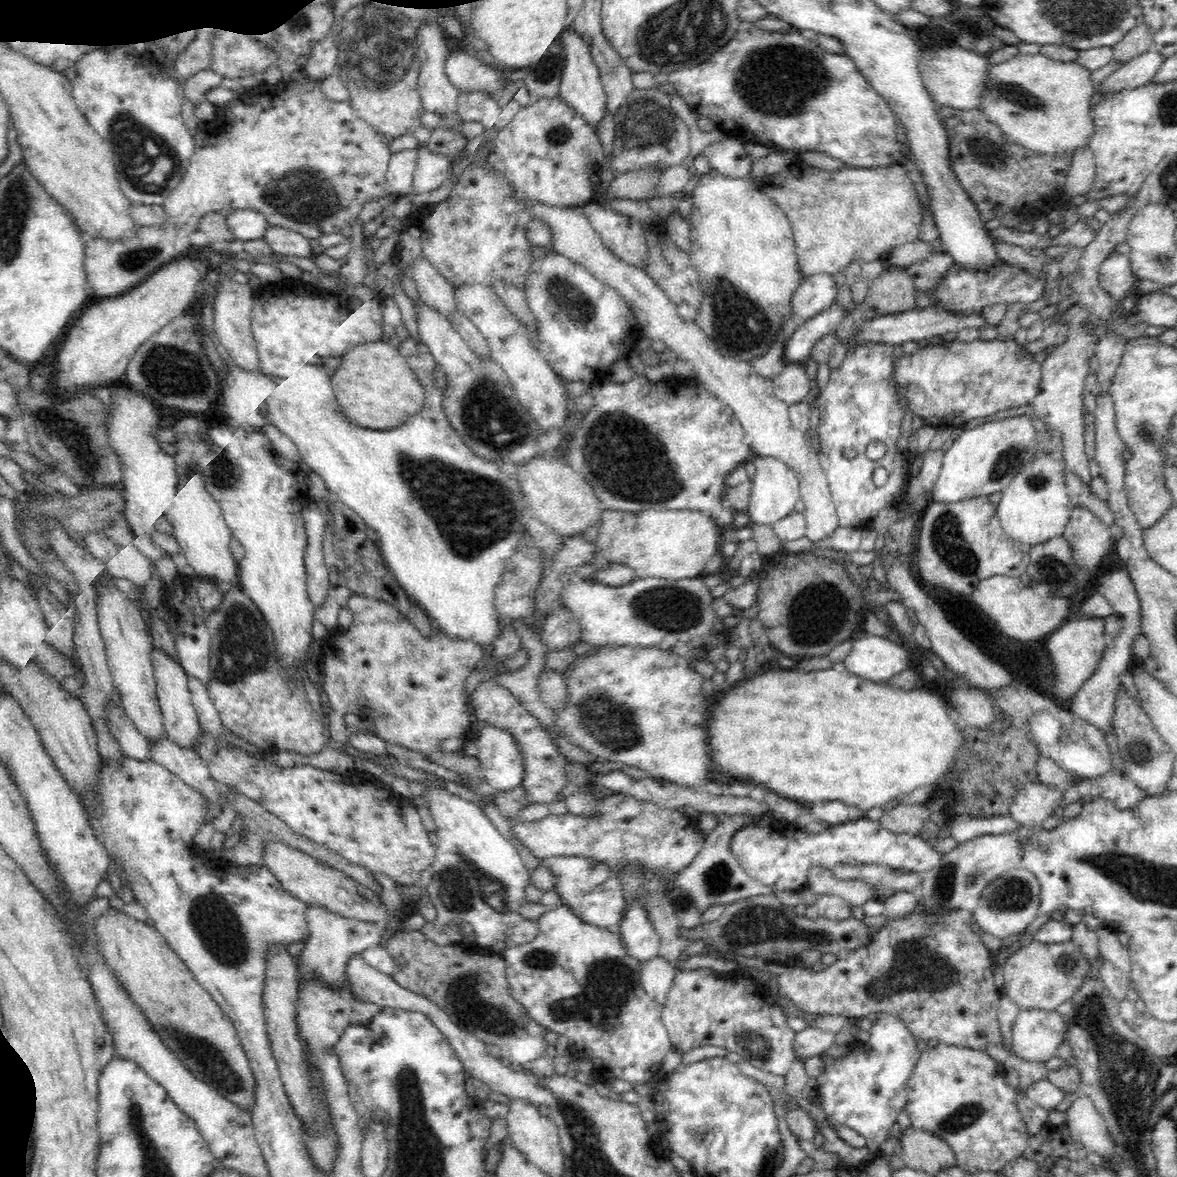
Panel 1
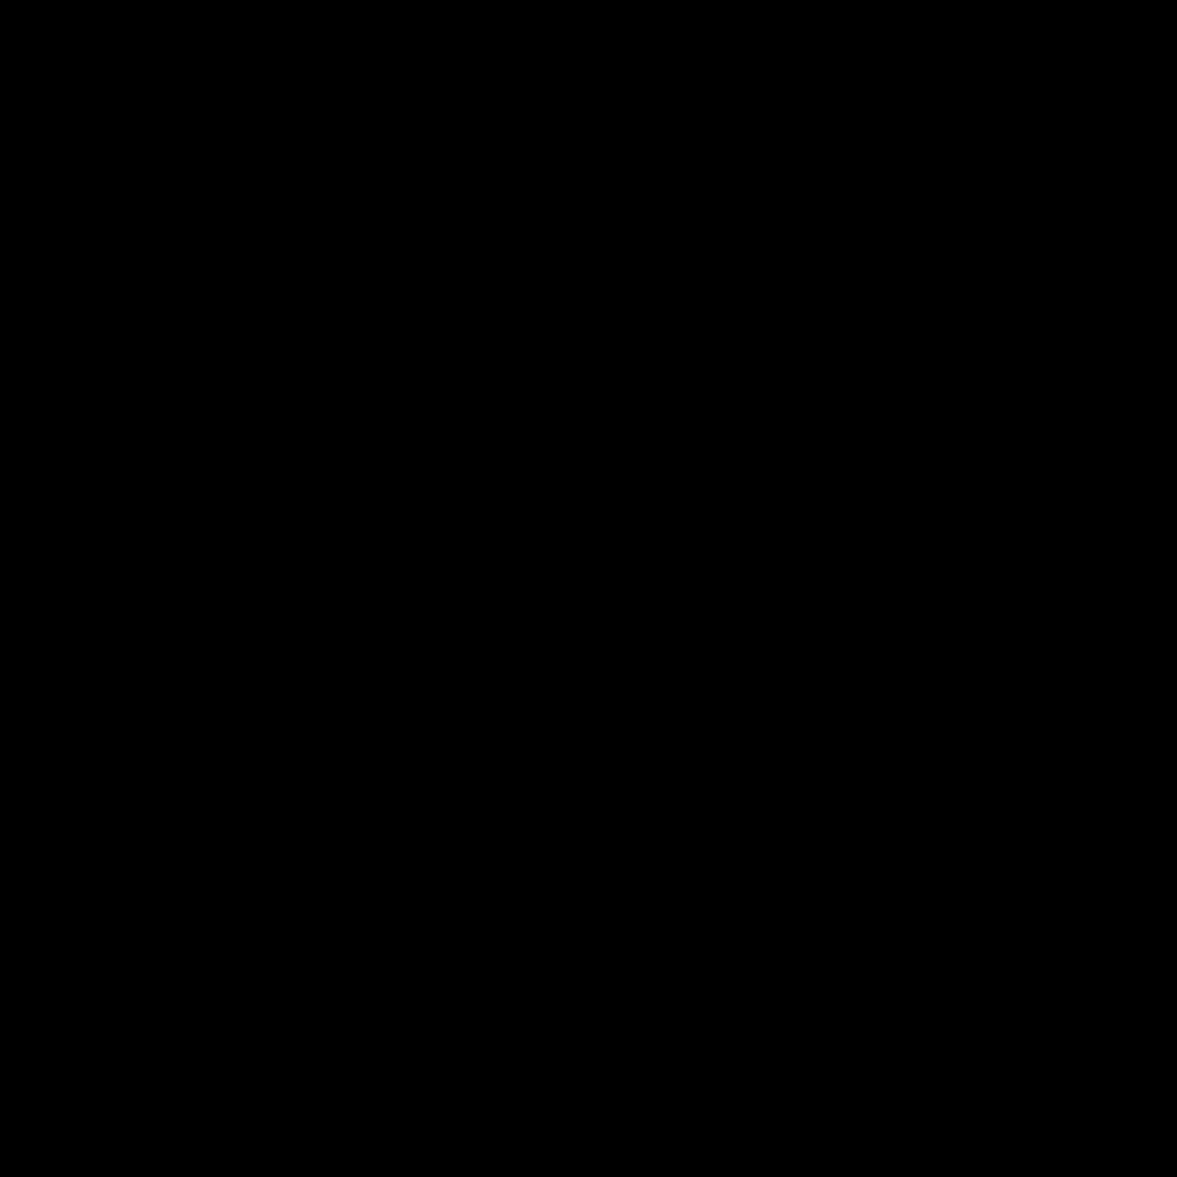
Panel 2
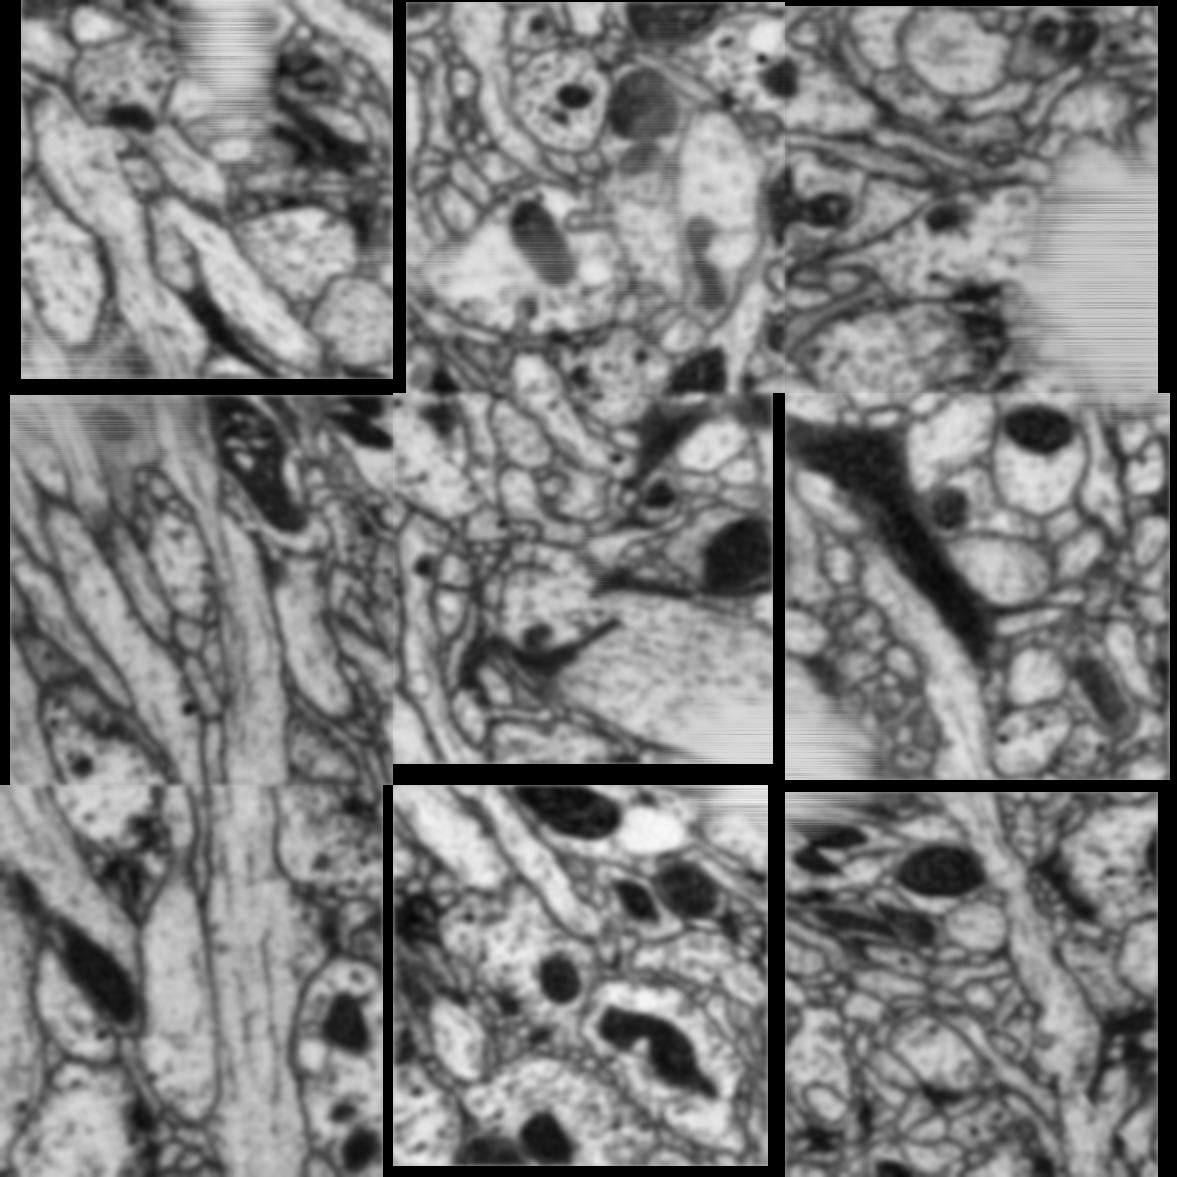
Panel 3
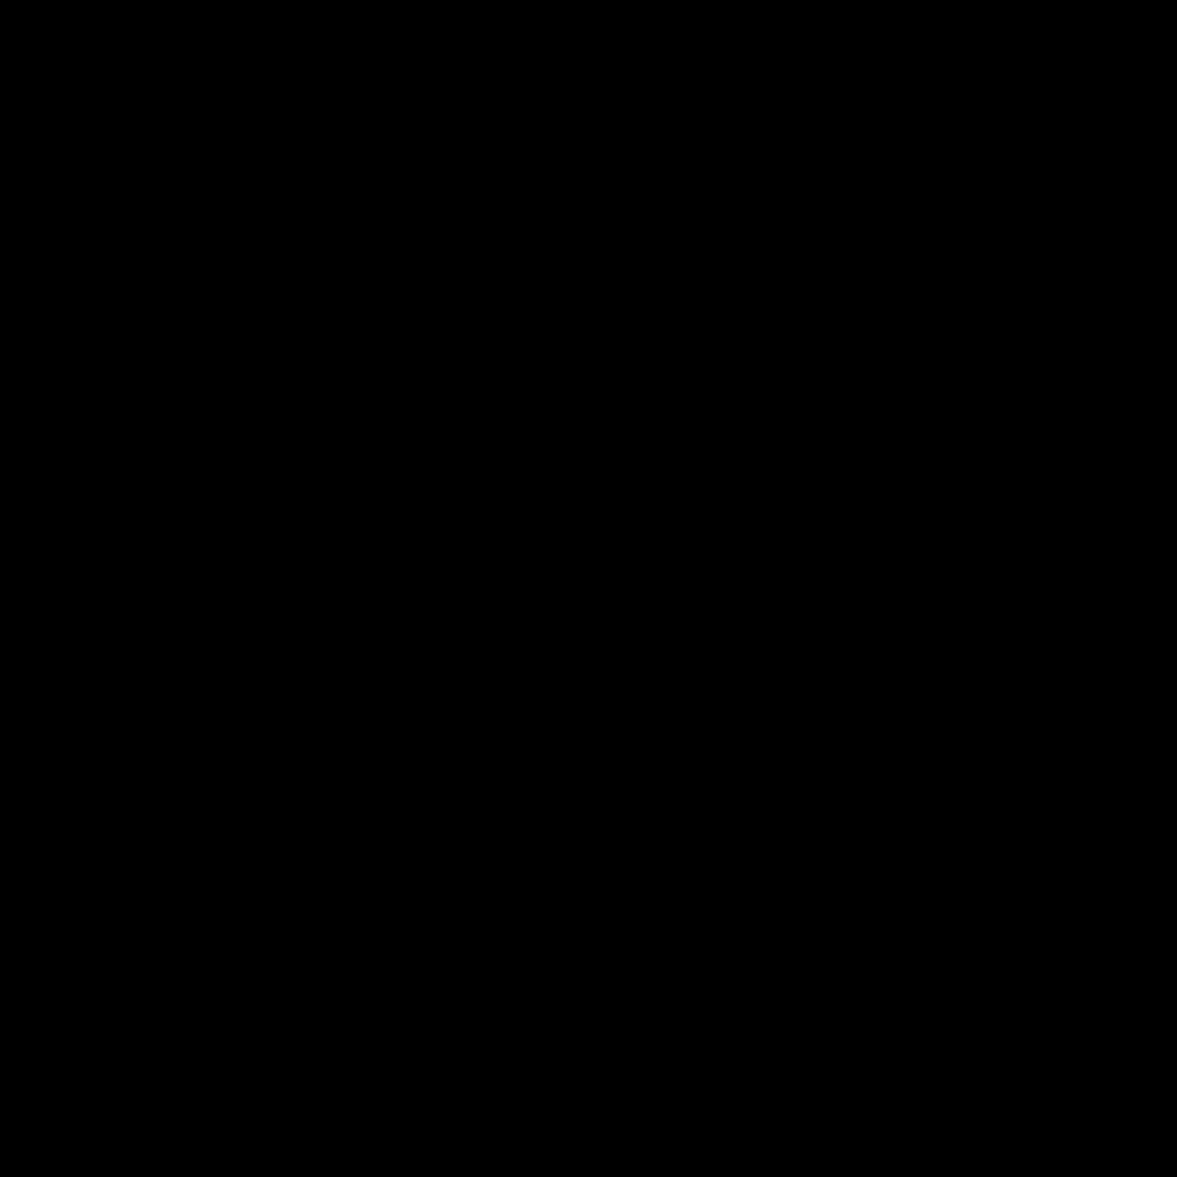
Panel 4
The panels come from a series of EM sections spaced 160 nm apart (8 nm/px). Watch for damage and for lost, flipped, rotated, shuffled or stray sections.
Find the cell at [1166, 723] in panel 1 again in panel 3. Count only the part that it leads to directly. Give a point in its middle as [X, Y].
[1121, 641]

